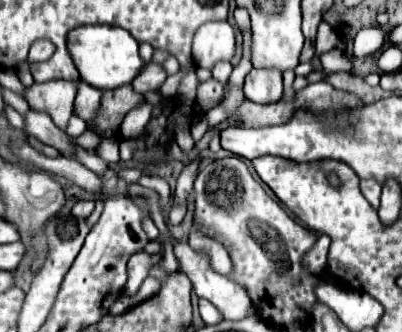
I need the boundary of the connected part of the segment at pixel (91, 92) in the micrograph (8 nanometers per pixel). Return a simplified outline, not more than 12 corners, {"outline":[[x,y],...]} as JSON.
{"outline":[[78,84],[74,114],[84,122],[98,116],[102,90]]}

